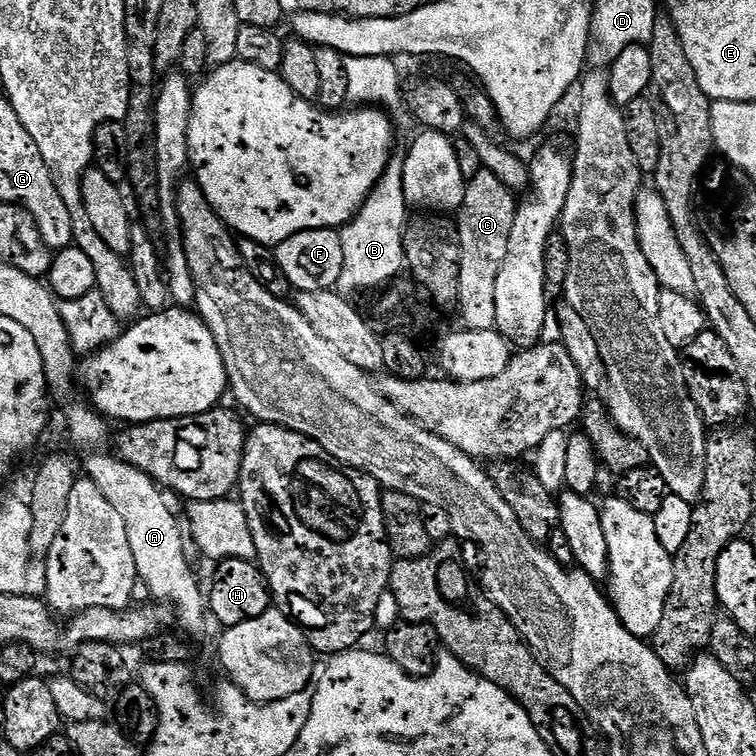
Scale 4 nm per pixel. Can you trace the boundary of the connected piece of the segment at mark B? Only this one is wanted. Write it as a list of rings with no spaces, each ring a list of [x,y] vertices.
[[[403,159],[389,160],[387,170],[360,211],[349,224],[339,229],[344,265],[335,291],[340,295],[356,298],[359,292],[368,292],[371,288],[383,289],[405,271],[404,230],[410,219],[410,209],[402,186],[403,173]]]

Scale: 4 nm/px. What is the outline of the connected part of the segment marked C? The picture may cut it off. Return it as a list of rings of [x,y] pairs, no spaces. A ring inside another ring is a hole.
[[[481,170],[472,180],[467,181],[466,198],[458,213],[460,229],[460,245],[462,246],[462,262],[460,263],[460,285],[458,294],[460,302],[458,313],[464,319],[463,327],[467,331],[493,330],[496,326],[494,314],[494,286],[498,282],[498,270],[502,270],[502,262],[506,262],[506,242],[510,242],[510,230],[514,226],[514,218],[518,207],[518,196],[513,189],[506,187],[493,172]]]

